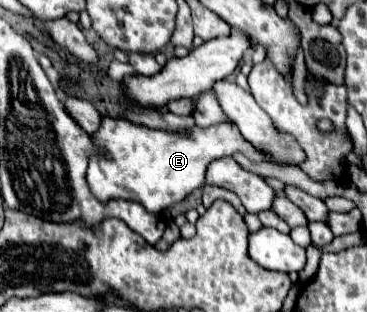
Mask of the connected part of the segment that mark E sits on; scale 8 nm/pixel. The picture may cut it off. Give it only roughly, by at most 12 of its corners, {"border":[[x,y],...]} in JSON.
{"border":[[103,117],[87,181],[99,201],[161,213],[207,165],[267,161],[233,123],[189,133]]}

